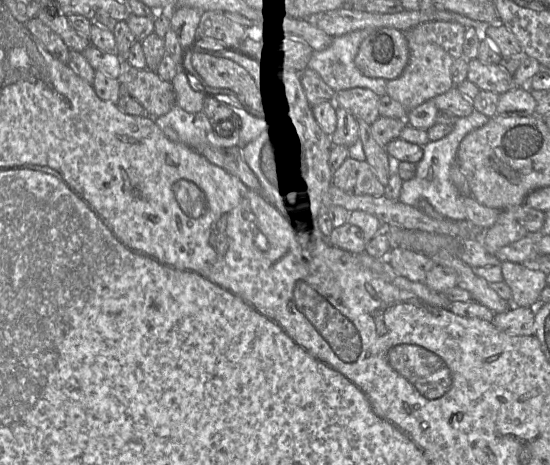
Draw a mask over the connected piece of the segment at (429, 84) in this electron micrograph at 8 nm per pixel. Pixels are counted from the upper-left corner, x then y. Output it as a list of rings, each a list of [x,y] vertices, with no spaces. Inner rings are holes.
[[[405,31],[409,46],[409,60],[403,73],[396,79],[387,81],[387,94],[399,102],[409,113],[422,103],[449,91],[453,86],[451,66],[454,58],[441,46],[434,43],[417,43],[410,31]]]

